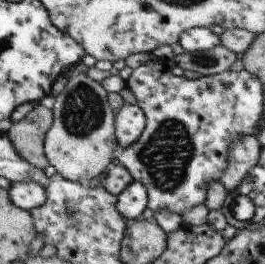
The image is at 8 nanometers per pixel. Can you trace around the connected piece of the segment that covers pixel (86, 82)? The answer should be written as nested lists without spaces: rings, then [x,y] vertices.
[[[86,73],[73,74],[65,89],[55,98],[52,108],[54,123],[46,136],[44,145],[50,164],[56,169],[57,175],[61,175],[67,180],[88,183],[93,178],[101,176],[115,160],[115,151],[121,146],[116,135],[116,113],[109,104],[107,93],[107,89],[102,83],[92,80]]]

